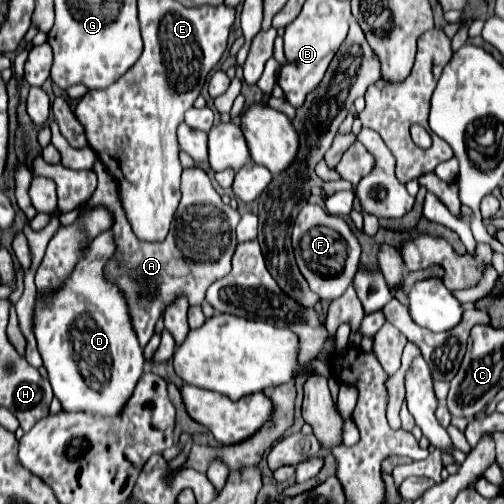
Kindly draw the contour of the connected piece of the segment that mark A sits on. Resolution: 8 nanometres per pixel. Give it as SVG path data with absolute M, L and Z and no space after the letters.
M96 161L92 169L97 175L98 185L92 199L88 199L88 209L94 205L106 205L114 213L112 233L116 237L116 253L104 265L104 273L124 291L134 331L140 345L144 347L154 333L154 325L160 319L160 313L164 313L164 307L170 305L176 295L186 295L190 305L200 305L208 285L228 273L232 253L236 249L236 225L240 221L240 213L230 205L222 205L220 195L216 195L208 175L200 167L188 167L182 171L182 201L166 241L144 243L134 235L126 219L124 207L120 205L116 179L100 161Z

